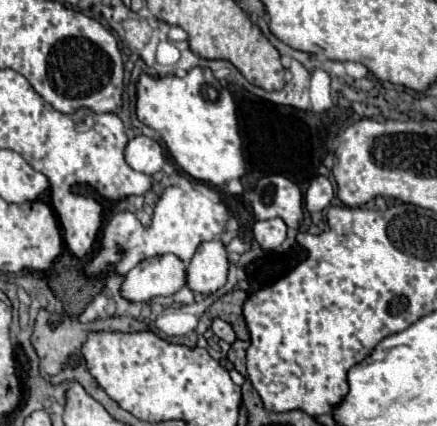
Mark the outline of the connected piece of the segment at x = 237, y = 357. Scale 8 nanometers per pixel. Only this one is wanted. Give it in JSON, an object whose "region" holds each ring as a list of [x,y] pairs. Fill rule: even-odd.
{"region":[[[235,341],[227,353],[227,359],[235,365],[235,369],[241,373],[241,361],[245,361],[245,351],[249,347],[249,341]]]}

